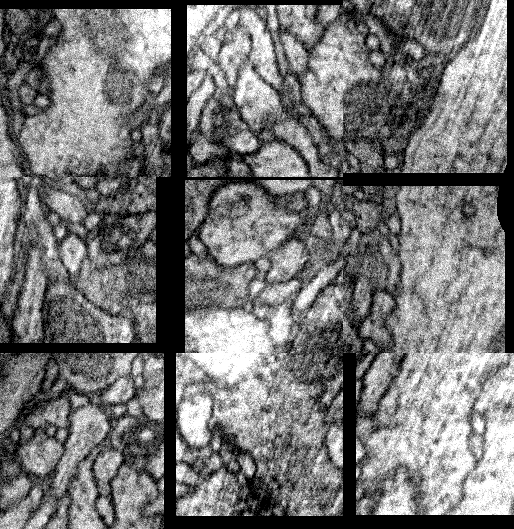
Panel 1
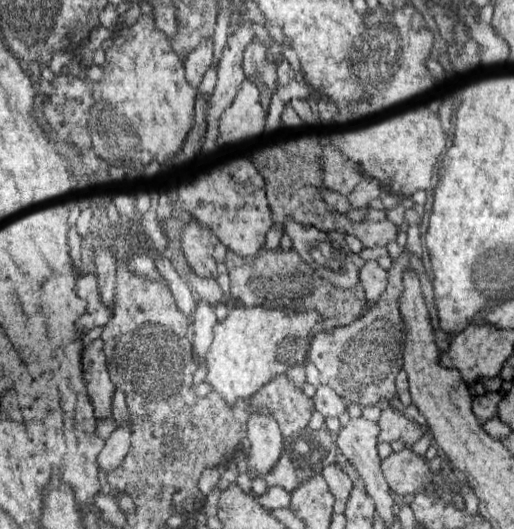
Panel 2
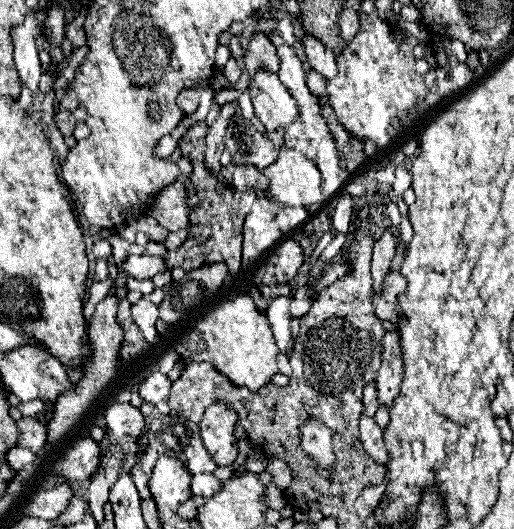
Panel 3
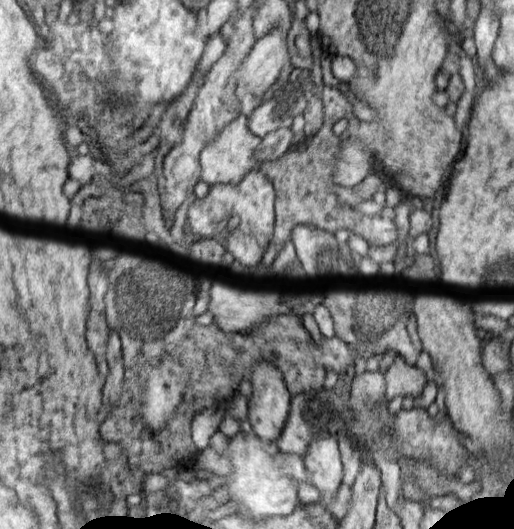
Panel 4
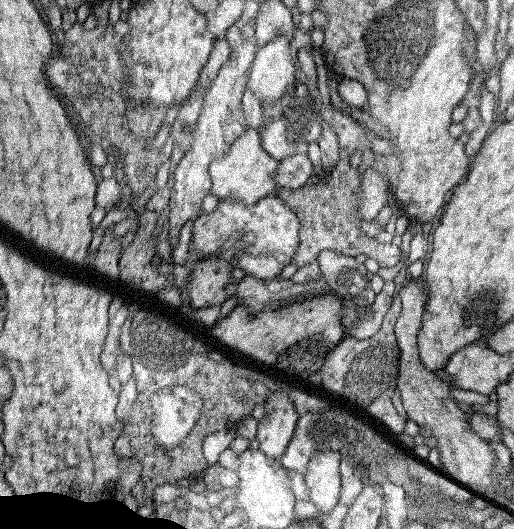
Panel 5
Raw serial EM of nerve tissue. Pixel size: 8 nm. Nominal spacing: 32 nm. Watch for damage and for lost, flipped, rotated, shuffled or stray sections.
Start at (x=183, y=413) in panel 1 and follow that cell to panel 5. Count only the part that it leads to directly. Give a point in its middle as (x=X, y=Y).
(x=275, y=432)

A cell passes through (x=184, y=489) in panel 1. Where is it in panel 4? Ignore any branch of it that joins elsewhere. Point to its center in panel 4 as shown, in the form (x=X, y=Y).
(x=308, y=494)

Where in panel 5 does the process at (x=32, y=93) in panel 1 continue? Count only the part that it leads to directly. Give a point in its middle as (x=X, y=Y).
(x=473, y=121)

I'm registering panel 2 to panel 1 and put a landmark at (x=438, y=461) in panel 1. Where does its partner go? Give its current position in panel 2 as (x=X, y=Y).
(x=22, y=461)

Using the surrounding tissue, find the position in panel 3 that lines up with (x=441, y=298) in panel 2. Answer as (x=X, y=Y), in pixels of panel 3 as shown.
(x=74, y=325)

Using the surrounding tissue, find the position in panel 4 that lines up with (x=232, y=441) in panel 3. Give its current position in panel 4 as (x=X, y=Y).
(x=253, y=405)

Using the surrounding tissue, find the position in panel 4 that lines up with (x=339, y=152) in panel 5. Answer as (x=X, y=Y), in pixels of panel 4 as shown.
(x=323, y=121)

